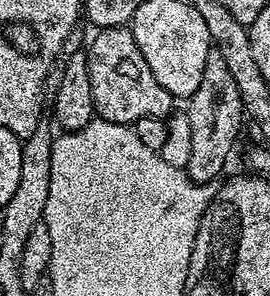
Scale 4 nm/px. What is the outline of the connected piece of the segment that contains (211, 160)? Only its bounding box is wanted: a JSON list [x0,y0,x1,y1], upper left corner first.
[186,48,246,184]

